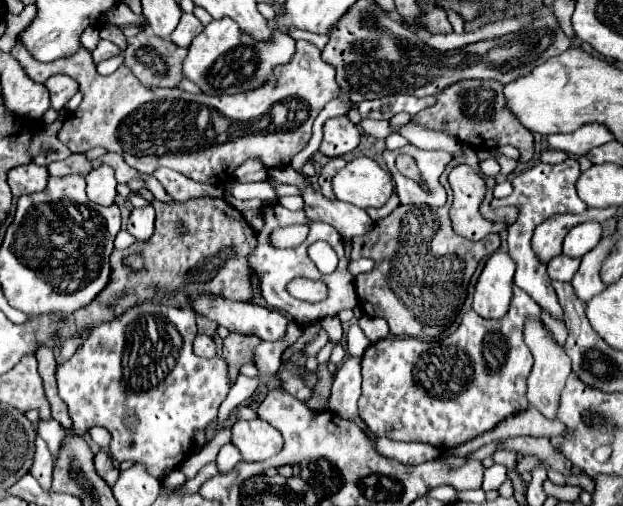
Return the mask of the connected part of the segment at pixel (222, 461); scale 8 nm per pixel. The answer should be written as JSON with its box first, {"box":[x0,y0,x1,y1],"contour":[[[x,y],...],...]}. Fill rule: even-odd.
{"box":[218,443,242,474],"contour":[[[231,443],[225,444],[220,451],[218,452],[218,466],[220,466],[220,472],[226,474],[230,472],[242,458],[240,458],[240,452],[238,449]]]}

